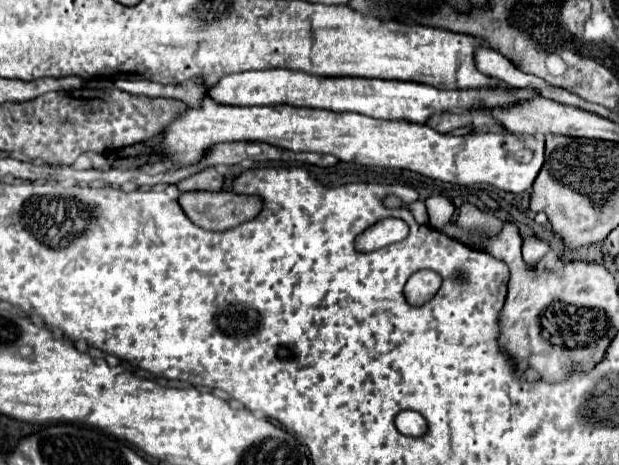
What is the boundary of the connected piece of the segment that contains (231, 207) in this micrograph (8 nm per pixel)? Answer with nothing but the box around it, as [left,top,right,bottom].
[179,191,263,231]

